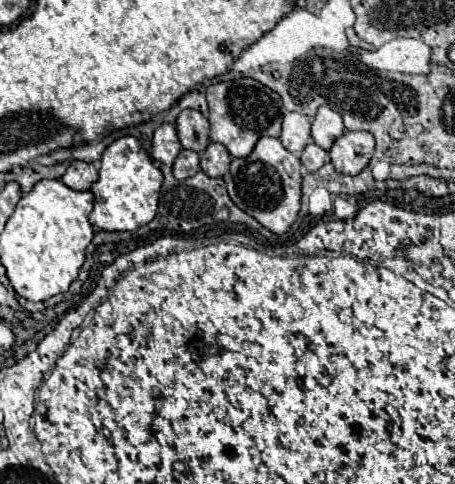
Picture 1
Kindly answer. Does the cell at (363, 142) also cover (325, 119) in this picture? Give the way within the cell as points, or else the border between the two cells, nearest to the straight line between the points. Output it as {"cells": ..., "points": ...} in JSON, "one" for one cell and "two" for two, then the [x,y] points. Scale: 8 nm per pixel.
{"cells":"two","points":[[328,152],[330,151],[330,148],[332,148],[332,146],[334,145],[334,142],[338,140],[340,136],[343,136],[345,134],[345,131]]}

